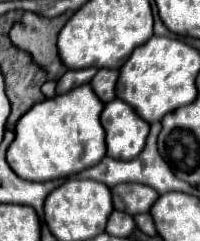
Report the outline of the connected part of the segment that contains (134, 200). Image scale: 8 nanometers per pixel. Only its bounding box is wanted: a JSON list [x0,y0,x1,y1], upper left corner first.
[111,184,159,216]

